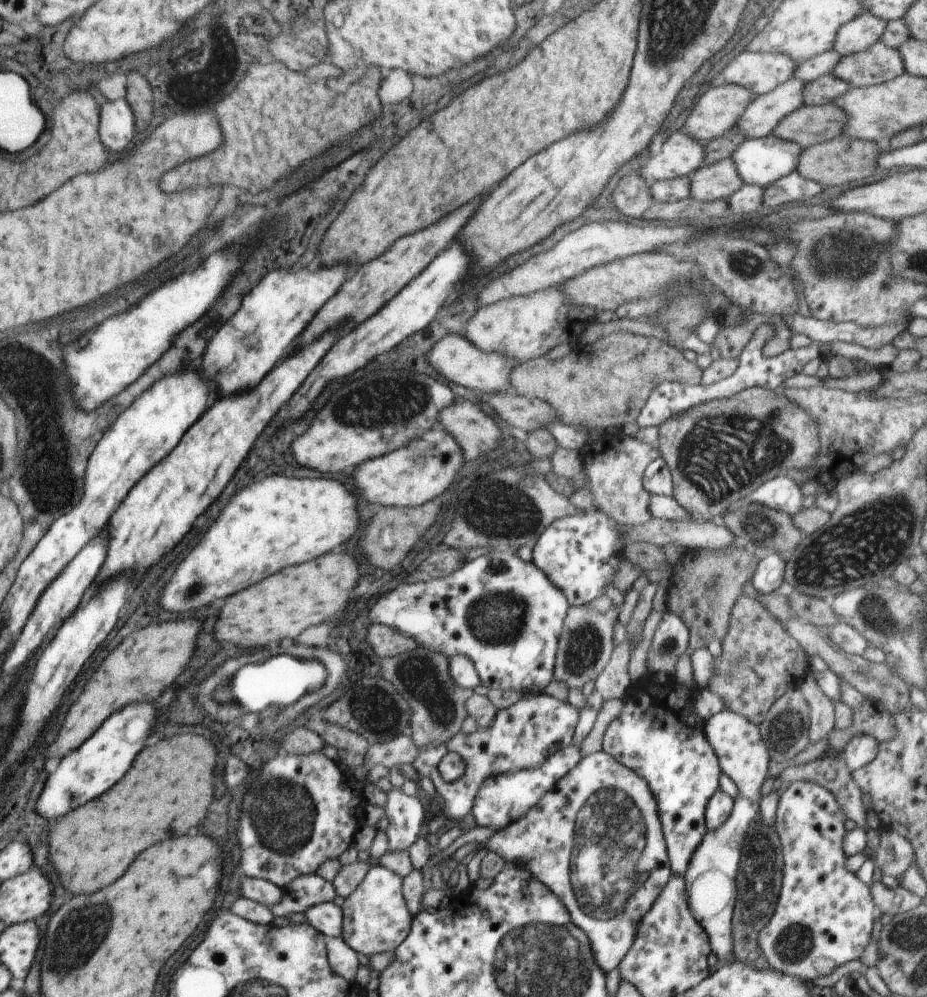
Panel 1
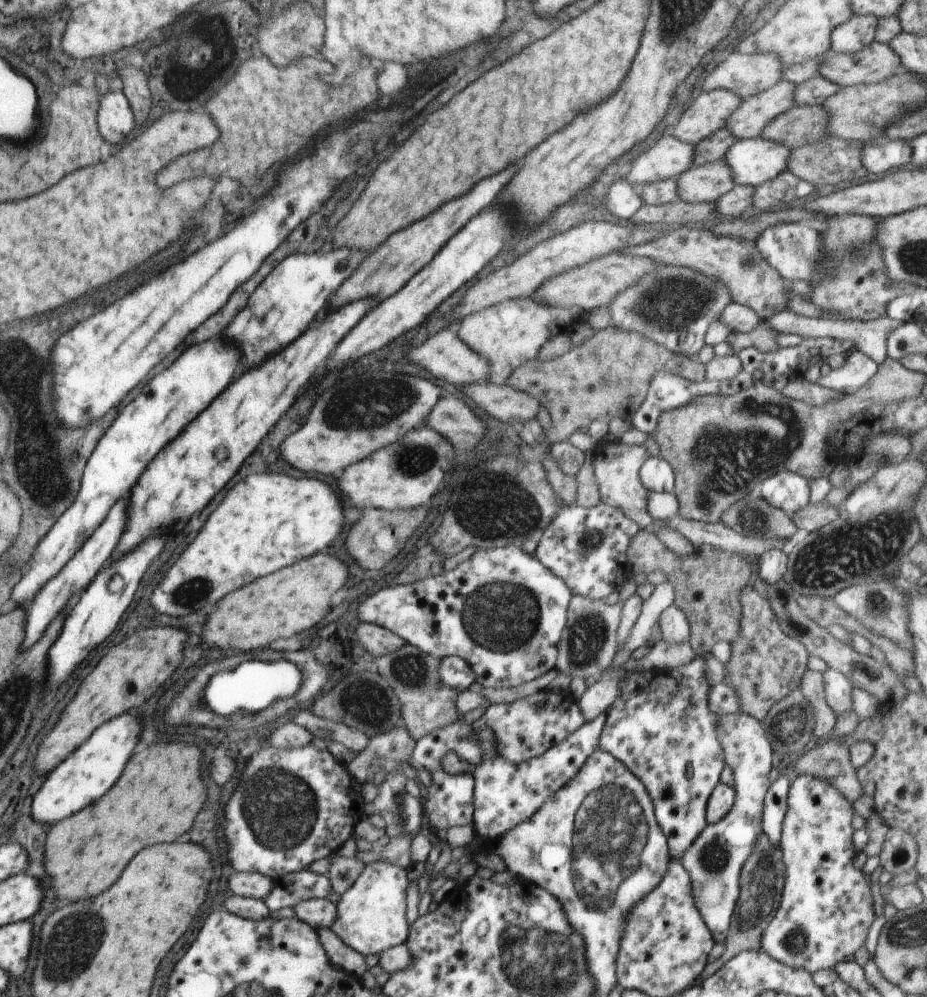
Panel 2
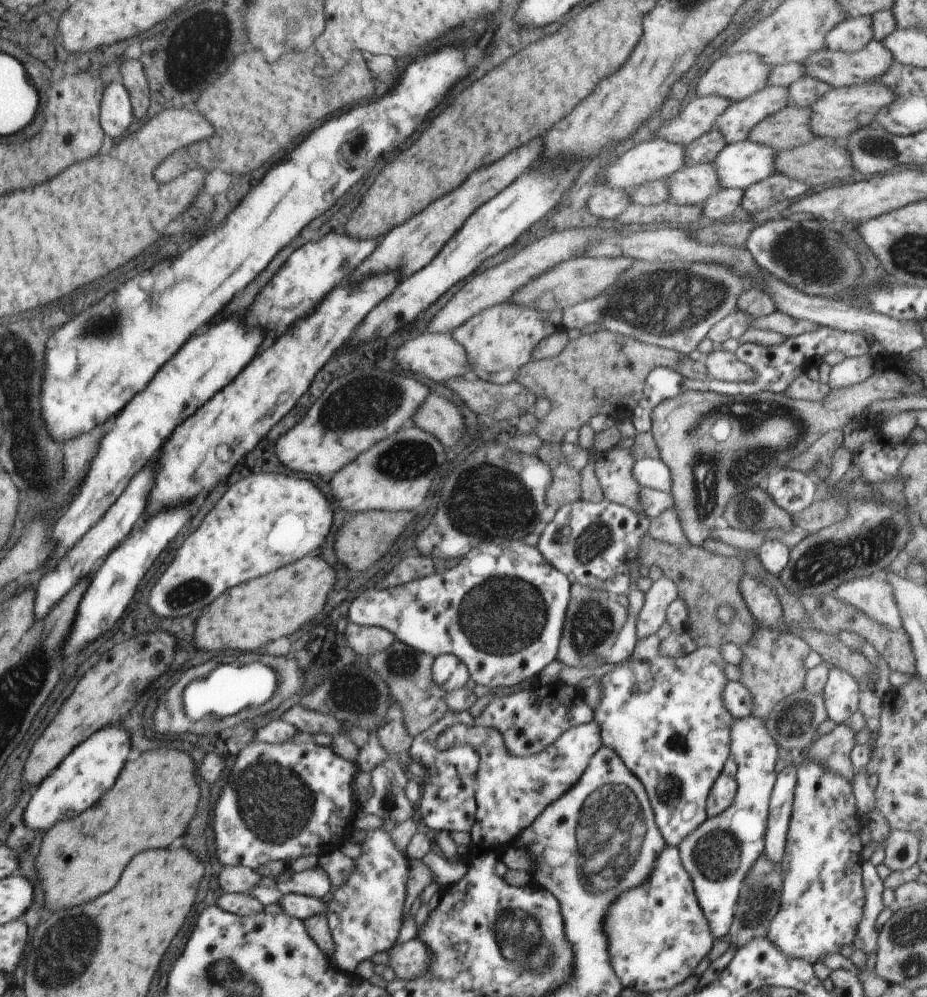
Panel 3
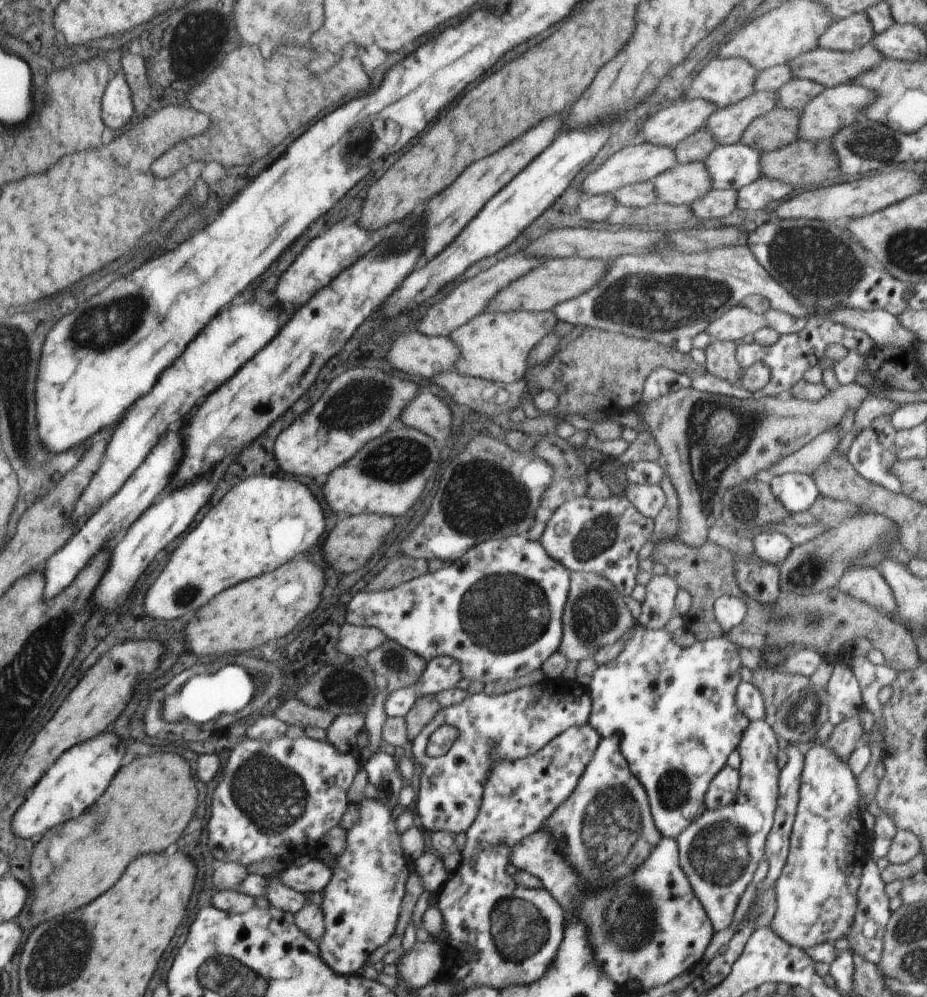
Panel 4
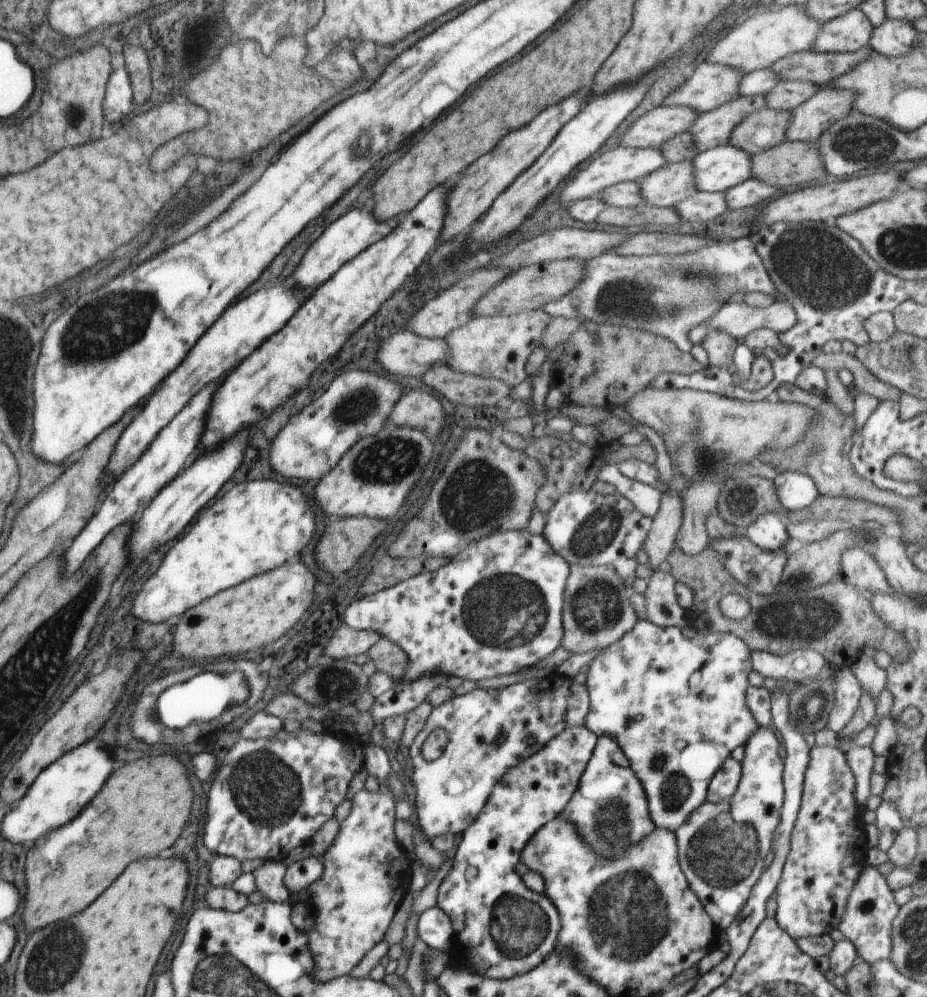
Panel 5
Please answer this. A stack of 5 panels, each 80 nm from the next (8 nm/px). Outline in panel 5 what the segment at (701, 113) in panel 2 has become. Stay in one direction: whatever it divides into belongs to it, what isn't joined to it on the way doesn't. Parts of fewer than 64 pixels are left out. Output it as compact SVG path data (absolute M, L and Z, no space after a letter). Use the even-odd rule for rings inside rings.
M661 105L637 119L618 140L619 146L660 148L675 136L688 132L700 115L686 105Z

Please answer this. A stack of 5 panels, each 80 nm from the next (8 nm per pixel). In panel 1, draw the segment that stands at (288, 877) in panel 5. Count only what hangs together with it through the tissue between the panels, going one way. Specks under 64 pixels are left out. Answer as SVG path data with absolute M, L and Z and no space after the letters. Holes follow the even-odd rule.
M306 875L282 887L286 896L282 904L274 905L270 910L274 917L302 912L318 903L332 903L336 898L333 883L326 881L320 875Z

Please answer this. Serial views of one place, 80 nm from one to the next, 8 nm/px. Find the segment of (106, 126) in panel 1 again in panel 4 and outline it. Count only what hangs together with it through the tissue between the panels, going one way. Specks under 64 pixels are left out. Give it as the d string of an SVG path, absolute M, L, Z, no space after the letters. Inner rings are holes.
M120 72L112 77L111 84L108 85L106 96L102 98L102 117L104 122L113 130L122 128L124 124L130 122L134 108L127 80L120 76Z

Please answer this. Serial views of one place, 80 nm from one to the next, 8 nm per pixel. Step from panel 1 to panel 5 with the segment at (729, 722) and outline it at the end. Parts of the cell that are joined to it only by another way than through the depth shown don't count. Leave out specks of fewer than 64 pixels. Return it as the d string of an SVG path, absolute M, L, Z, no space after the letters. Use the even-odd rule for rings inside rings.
M760 725L757 732L744 744L741 779L737 791L724 804L709 803L706 800L675 832L680 868L686 875L693 893L700 899L719 931L724 931L730 926L750 896L752 887L764 872L763 860L766 853L771 850L772 835L779 825L779 814L785 795L783 787L785 762L782 762L778 755L780 744L772 727Z

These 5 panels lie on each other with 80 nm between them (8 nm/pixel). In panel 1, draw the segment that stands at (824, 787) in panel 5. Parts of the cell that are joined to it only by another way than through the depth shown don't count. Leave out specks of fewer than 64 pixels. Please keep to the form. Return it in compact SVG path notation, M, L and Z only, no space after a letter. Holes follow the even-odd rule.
M793 782L779 797L774 827L782 845L783 879L774 912L768 924L760 930L757 941L762 962L802 981L828 976L838 966L858 960L871 940L875 904L870 886L844 867L848 858L842 846L846 819L835 796L816 783Z

